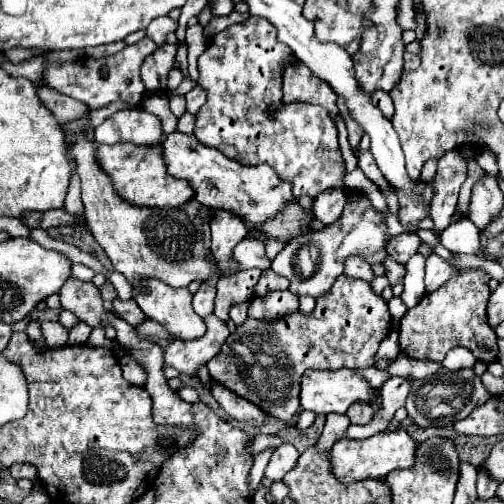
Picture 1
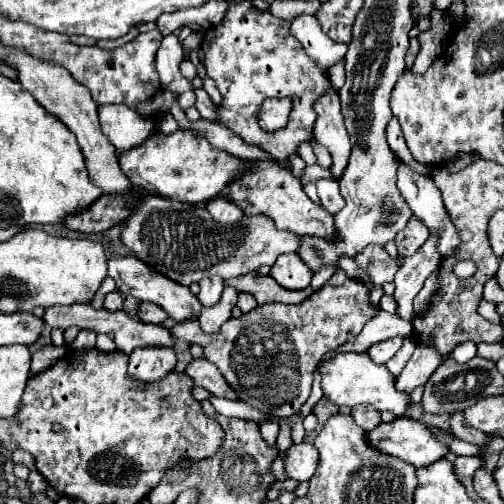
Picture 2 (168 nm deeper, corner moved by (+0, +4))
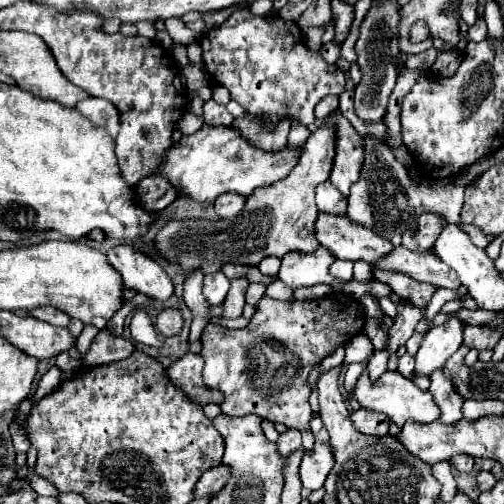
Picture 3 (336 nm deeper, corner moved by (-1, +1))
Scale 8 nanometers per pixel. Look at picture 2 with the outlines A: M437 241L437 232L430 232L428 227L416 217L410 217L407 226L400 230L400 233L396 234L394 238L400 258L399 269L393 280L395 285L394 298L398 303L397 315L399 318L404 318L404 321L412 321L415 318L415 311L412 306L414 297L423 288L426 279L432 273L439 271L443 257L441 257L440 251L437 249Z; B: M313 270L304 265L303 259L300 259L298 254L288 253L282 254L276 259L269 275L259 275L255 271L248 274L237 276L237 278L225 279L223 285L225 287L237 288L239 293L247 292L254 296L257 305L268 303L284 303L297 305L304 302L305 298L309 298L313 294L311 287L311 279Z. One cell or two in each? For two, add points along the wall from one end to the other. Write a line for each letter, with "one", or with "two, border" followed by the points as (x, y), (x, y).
A: two, border (430, 232), (426, 240), (415, 252), (400, 258)
B: two, border (269, 275), (287, 289), (303, 289), (308, 285), (310, 286)

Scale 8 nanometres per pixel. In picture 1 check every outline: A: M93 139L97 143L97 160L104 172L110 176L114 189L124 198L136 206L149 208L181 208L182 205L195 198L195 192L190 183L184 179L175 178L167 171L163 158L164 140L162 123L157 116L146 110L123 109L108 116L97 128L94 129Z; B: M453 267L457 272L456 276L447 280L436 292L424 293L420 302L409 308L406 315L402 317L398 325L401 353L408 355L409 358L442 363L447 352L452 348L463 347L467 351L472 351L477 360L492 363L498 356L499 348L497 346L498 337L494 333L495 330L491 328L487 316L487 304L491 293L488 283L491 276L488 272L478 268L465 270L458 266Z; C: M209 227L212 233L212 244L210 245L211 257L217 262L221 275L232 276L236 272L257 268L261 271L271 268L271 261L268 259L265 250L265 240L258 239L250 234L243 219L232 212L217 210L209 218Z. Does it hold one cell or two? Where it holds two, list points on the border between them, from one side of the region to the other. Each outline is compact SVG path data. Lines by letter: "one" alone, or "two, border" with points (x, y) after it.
A: two, border (161, 142), (151, 144), (131, 142), (98, 144)
B: one
C: two, border (249, 234), (232, 251), (232, 258), (239, 270)

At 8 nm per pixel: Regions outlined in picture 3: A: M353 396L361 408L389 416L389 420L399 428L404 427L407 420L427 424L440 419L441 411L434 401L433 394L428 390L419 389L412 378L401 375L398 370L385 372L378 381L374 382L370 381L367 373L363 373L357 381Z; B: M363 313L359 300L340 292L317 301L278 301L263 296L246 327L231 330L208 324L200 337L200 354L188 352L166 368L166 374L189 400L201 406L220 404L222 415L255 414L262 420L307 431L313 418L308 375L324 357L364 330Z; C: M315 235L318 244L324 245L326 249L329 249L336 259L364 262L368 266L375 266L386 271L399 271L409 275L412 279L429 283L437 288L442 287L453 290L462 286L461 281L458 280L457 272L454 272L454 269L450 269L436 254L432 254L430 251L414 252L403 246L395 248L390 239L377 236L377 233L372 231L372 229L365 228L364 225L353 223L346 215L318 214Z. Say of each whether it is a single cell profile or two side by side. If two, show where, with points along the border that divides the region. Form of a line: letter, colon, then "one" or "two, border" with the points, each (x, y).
A: one
B: two, border (200, 354), (203, 360), (202, 383), (206, 388), (215, 389), (222, 395), (220, 403)
C: two, border (396, 248), (391, 249), (381, 257), (375, 265)

